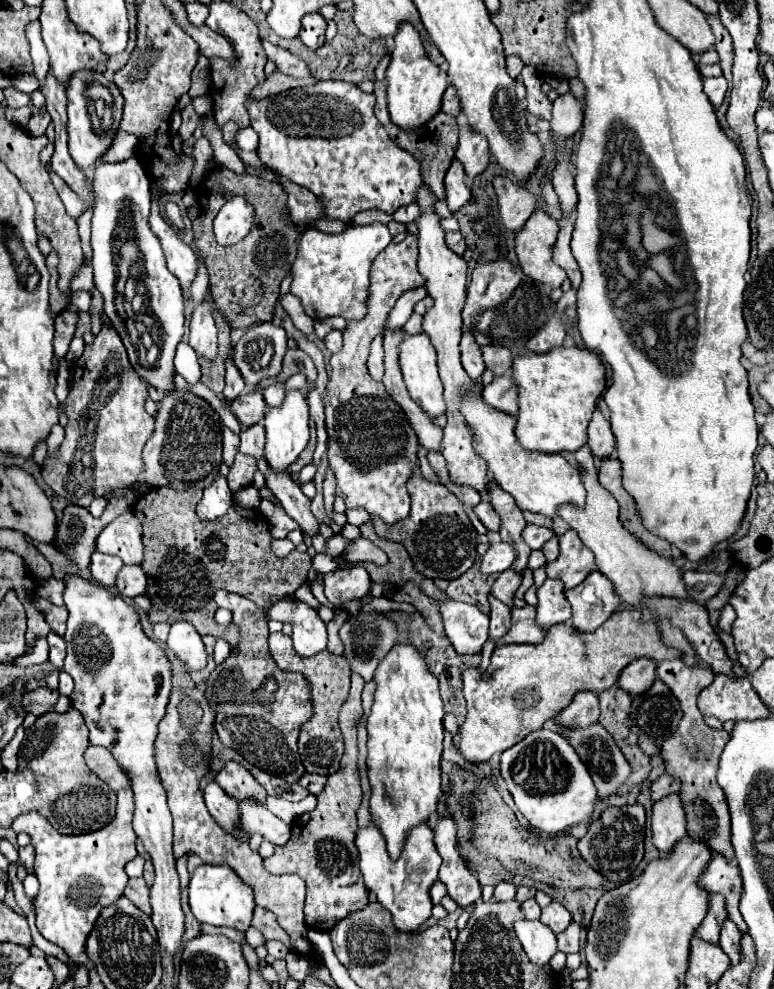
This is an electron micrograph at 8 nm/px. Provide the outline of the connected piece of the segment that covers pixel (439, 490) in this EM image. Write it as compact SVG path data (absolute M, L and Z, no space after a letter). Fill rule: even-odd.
M416 468L416 472L412 472L412 476L408 478L408 494L412 502L422 502L422 506L414 506L410 510L410 516L398 520L396 524L384 524L379 517L371 517L378 536L382 536L382 530L386 530L388 532L386 538L400 540L406 546L408 554L412 556L414 568L428 578L454 580L462 576L476 562L478 556L476 554L478 534L472 522L468 520L462 502L452 492L448 492L448 488L426 480L420 468ZM436 562L438 562L438 570L436 570Z

